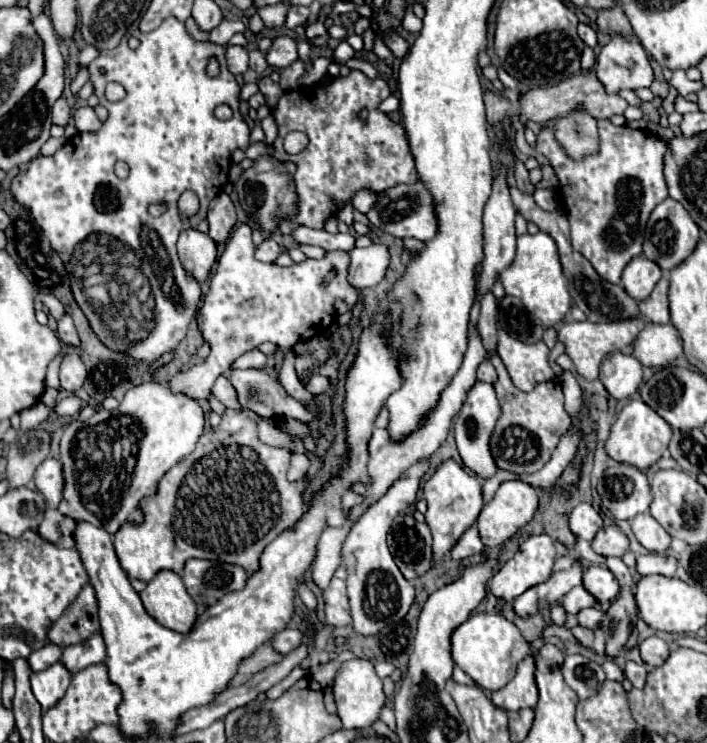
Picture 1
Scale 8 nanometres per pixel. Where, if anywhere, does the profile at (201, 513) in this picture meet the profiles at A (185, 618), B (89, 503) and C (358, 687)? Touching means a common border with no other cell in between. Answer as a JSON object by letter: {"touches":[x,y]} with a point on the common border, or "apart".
{"A":{"touches":[164,569]},"B":{"touches":[155,489]},"C":"apart"}

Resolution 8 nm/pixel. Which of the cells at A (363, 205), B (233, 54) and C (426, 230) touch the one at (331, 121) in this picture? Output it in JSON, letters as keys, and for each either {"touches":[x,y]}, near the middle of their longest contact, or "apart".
{"A":{"touches":[361,189]},"B":"apart","C":{"touches":[394,186]}}

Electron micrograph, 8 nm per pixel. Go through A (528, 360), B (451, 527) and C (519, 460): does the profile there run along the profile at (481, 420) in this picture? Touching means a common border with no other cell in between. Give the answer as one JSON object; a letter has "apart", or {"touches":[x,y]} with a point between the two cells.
{"A":"apart","B":{"touches":[472,472]},"C":{"touches":[494,426]}}

